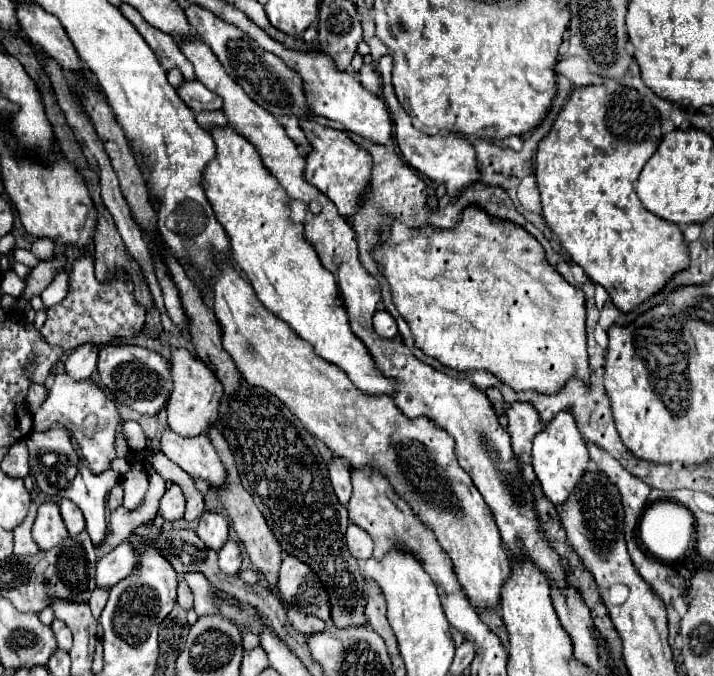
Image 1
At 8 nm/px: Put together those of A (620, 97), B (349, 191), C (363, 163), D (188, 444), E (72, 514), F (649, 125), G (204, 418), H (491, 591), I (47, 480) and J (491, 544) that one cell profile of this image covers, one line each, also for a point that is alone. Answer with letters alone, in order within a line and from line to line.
A F
B C
D
E
G
H J
I

